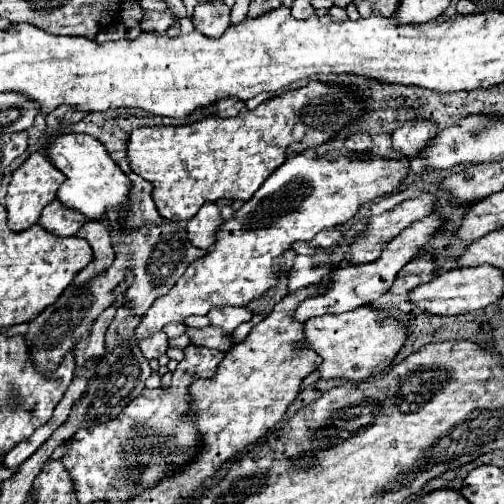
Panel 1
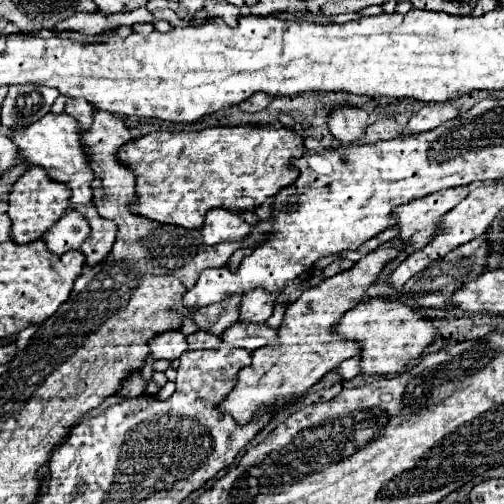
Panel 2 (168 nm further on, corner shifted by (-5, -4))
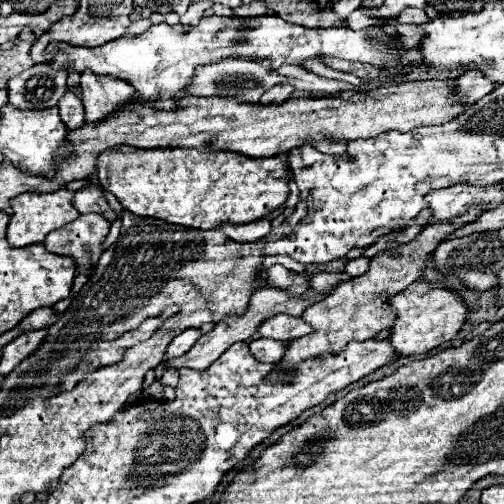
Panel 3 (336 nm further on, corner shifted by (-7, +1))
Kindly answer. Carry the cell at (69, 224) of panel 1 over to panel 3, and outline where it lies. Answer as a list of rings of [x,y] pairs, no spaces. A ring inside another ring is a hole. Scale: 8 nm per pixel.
[[[96,213],[80,215],[76,221],[66,223],[60,231],[52,231],[44,239],[44,247],[56,255],[68,255],[76,261],[78,271],[92,269],[102,255],[102,239],[108,235],[110,223]]]

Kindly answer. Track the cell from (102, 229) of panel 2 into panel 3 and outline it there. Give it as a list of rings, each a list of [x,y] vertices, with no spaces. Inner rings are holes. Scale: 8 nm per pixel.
[[[96,185],[88,187],[88,189],[80,189],[74,193],[74,207],[78,211],[98,211],[98,213],[114,213],[108,205],[108,201],[104,199],[104,195],[100,193],[100,189]]]

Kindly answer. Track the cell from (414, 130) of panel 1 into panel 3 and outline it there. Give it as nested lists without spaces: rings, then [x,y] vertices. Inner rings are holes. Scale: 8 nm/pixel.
[[[466,71],[460,77],[456,77],[456,101],[462,105],[472,105],[484,95],[488,95],[494,89],[494,83],[488,83],[482,75],[476,75],[476,71]]]

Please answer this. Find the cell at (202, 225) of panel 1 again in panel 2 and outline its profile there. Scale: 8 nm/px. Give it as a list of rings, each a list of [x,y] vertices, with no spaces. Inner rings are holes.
[[[216,208],[206,214],[202,226],[202,236],[206,244],[218,244],[222,240],[242,240],[252,232],[252,228],[242,220],[242,216]]]

